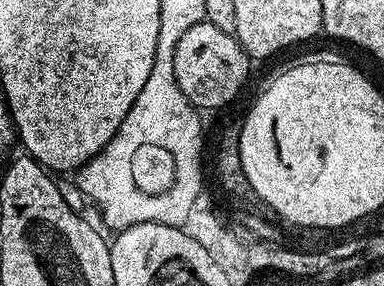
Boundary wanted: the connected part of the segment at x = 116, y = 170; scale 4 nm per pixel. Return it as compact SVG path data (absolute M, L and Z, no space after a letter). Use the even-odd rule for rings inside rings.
M143 95L132 103L132 111L124 115L124 123L97 155L77 170L78 189L98 204L102 221L113 231L121 231L136 223L164 223L185 226L202 185L202 121L199 110L181 95L150 97Z

